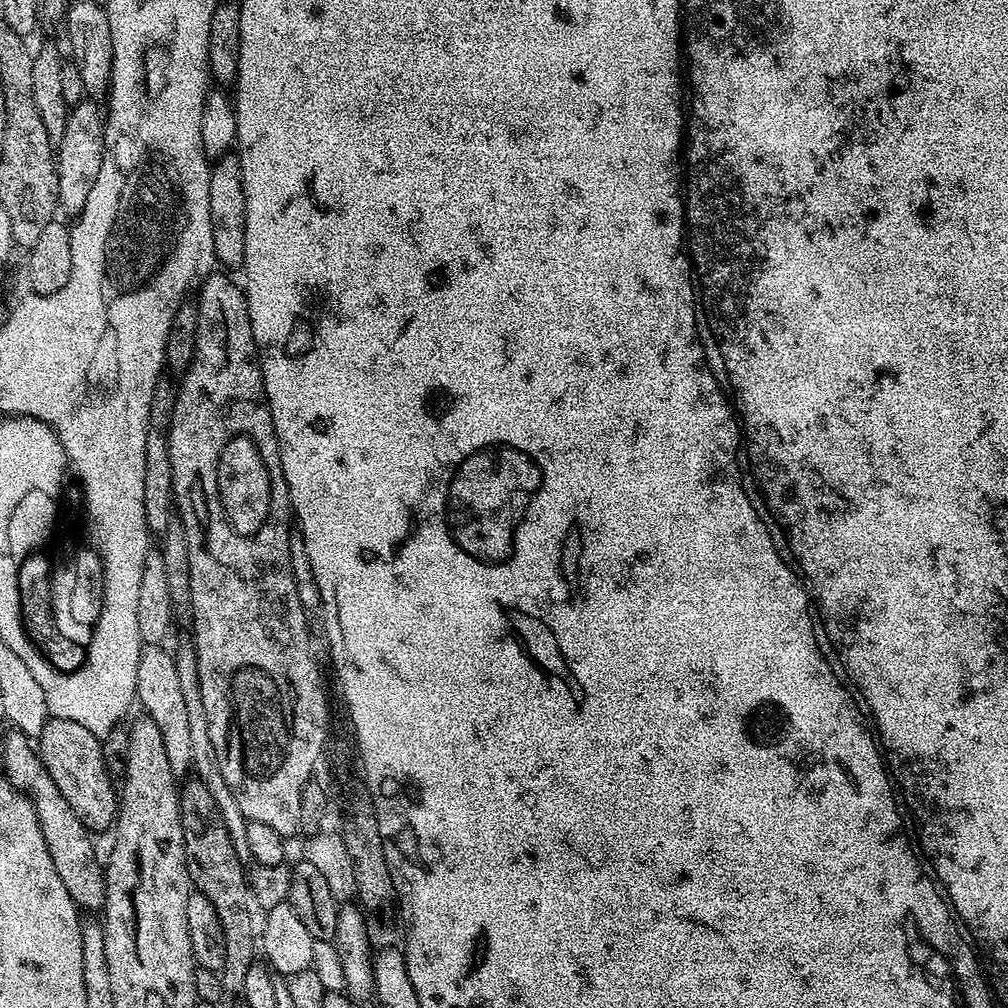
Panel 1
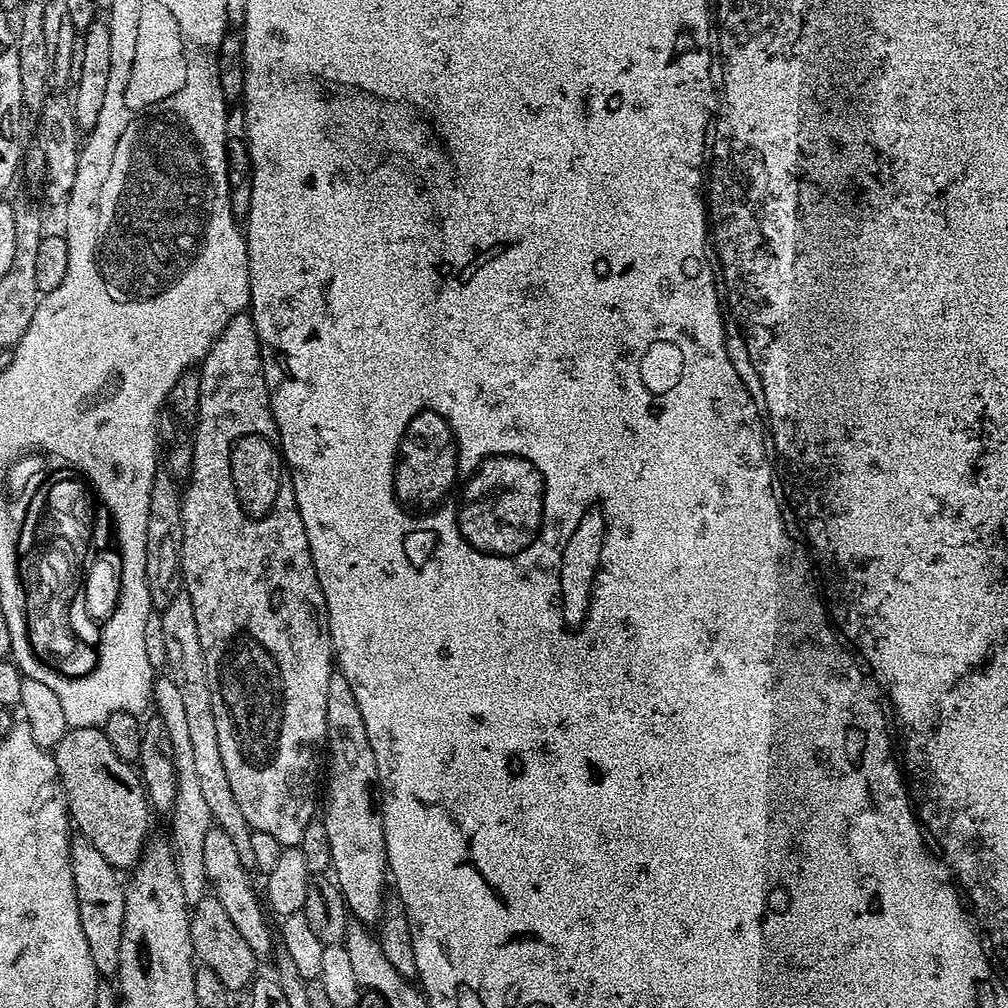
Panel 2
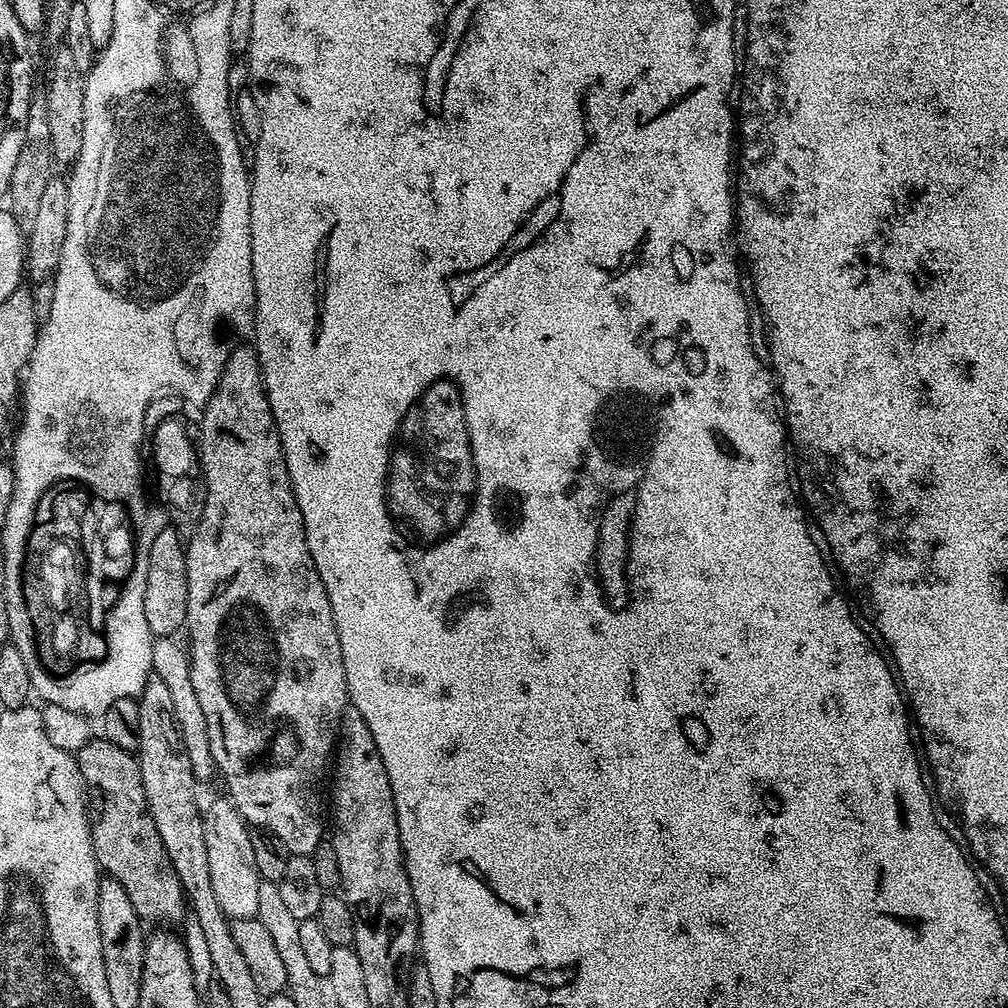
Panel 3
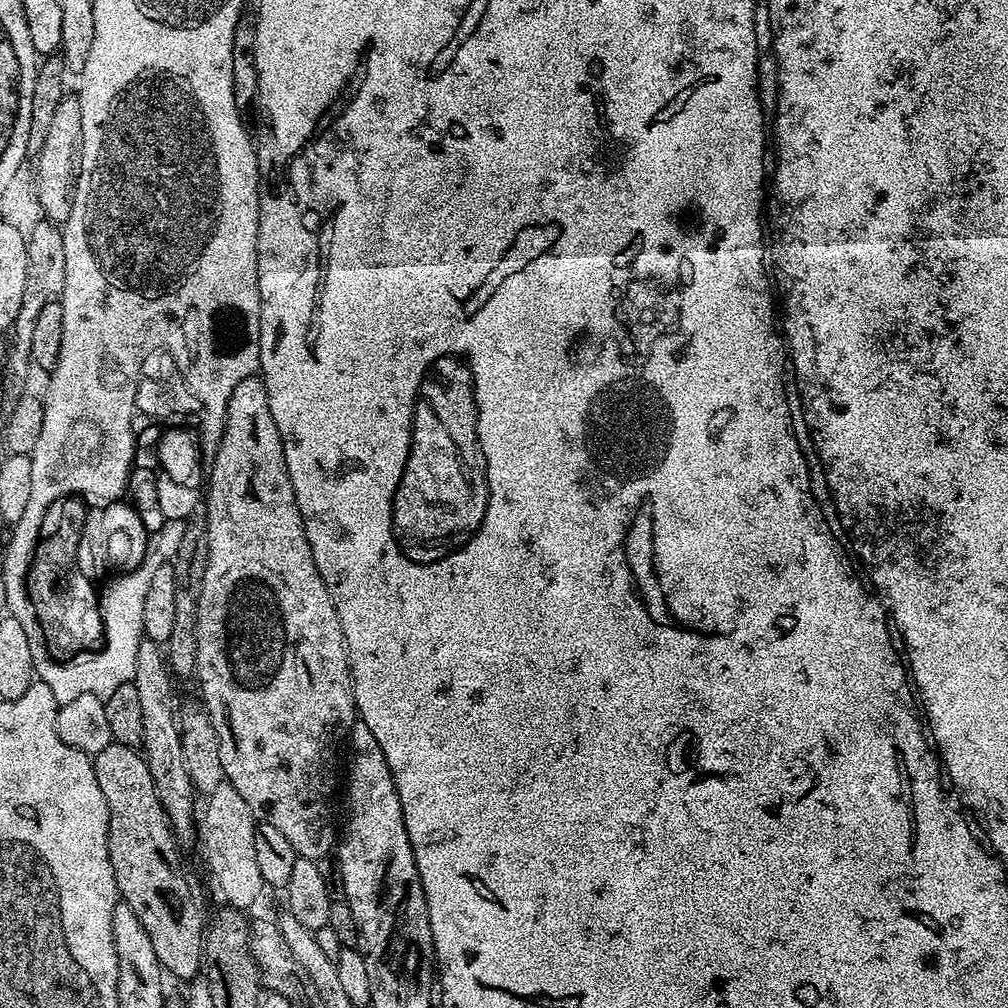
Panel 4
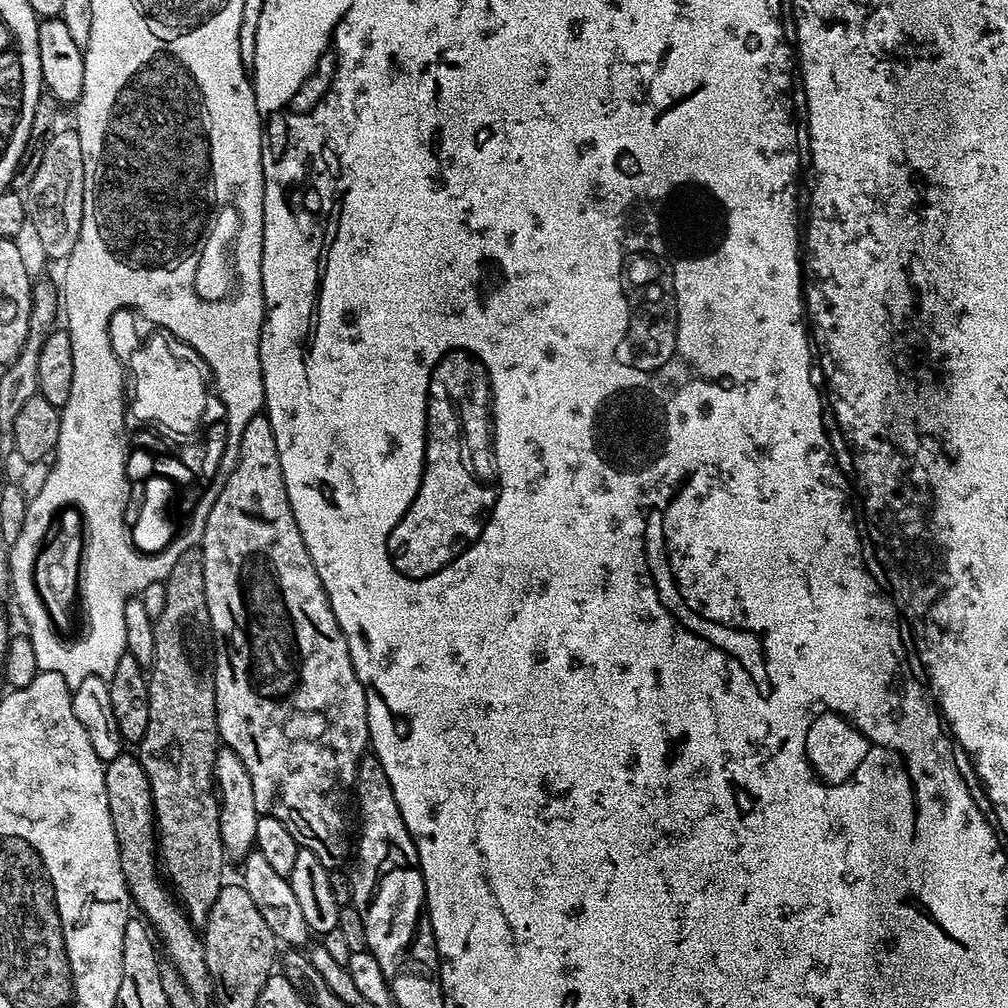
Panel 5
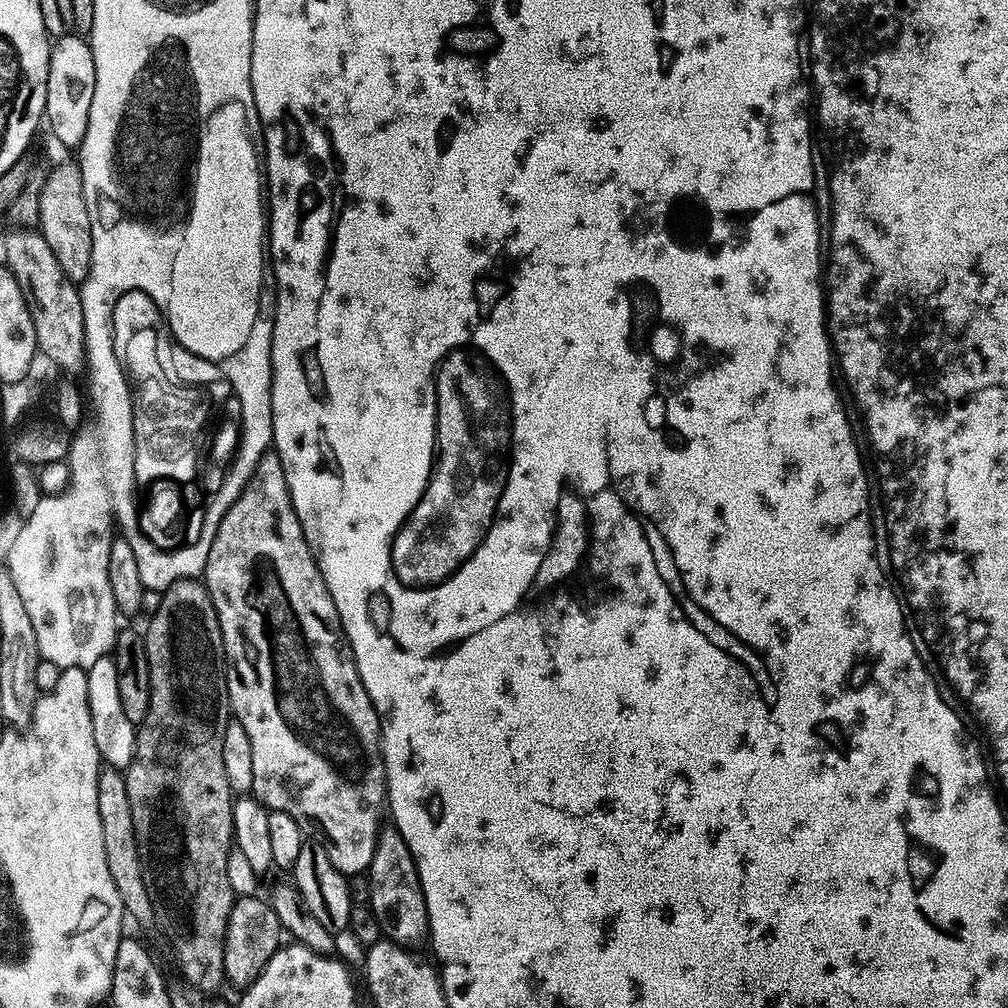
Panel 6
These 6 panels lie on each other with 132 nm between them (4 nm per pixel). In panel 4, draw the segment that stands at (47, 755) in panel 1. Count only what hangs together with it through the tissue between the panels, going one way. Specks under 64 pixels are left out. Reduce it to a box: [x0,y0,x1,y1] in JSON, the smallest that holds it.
[92,742,206,982]

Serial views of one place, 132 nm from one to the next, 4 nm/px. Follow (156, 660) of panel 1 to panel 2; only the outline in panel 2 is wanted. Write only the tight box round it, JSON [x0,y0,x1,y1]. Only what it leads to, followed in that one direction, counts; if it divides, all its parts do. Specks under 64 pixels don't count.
[152,674,214,906]

